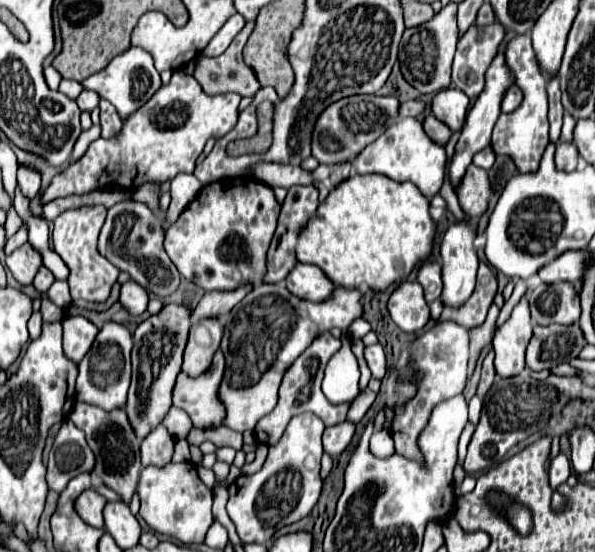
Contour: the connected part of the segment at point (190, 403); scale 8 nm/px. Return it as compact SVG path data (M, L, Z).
M218 350L212 366L198 378L190 378L180 372L172 392L172 404L182 408L196 428L208 428L216 420L222 420L222 402L218 402L218 384L224 374L224 356Z

